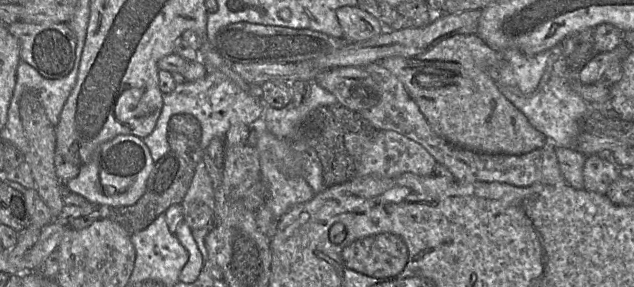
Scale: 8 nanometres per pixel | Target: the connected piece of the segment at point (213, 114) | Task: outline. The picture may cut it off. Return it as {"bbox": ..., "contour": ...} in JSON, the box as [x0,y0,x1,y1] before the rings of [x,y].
{"bbox":[143,72,265,162],"contour":[[[207,72],[203,79],[177,85],[168,94],[163,94],[163,107],[152,133],[143,141],[149,148],[154,162],[159,161],[171,151],[168,143],[169,122],[173,115],[191,114],[201,124],[202,134],[199,146],[205,150],[215,137],[224,137],[231,126],[241,123],[250,126],[263,117],[265,104],[257,95],[251,95],[240,89],[221,72]]]}

